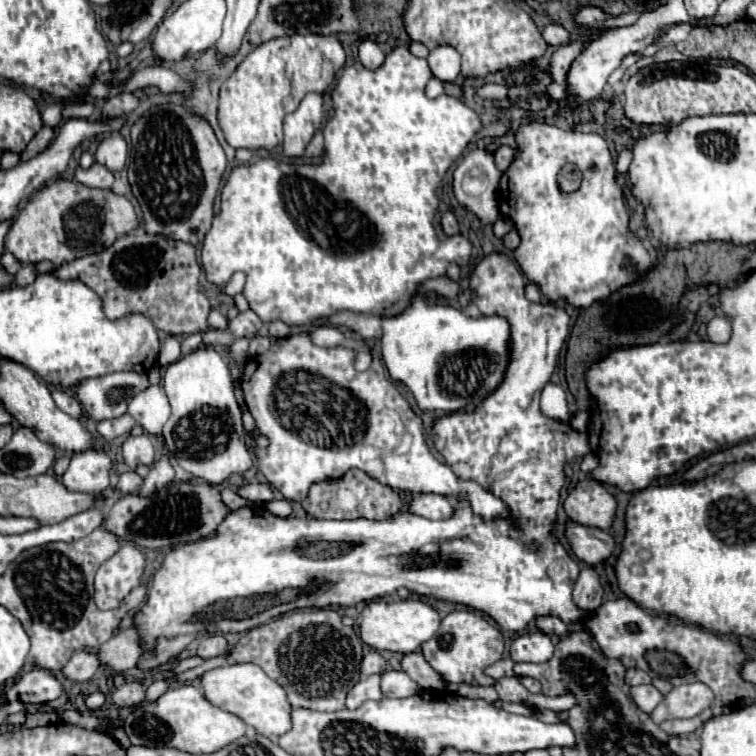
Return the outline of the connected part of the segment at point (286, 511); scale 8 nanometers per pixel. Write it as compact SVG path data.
M272 500L272 502L266 502L266 510L272 512L274 516L288 518L292 514L292 504L288 500Z

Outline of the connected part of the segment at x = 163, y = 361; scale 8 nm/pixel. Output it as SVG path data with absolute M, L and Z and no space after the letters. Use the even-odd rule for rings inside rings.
M166 336L162 340L162 346L160 346L160 354L158 354L158 364L162 368L166 368L168 364L176 362L180 358L180 340L176 336Z

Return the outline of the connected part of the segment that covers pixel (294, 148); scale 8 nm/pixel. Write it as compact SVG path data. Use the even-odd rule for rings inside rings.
M310 92L302 98L300 106L284 118L284 154L302 156L314 132L322 126L324 100L322 94Z

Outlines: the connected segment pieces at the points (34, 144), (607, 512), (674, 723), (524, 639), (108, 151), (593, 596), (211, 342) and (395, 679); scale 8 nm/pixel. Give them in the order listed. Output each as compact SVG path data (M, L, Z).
M44 126L44 128L32 138L32 142L26 146L26 150L20 154L20 160L30 160L30 158L38 156L38 154L50 144L50 140L54 138L54 134L56 134L56 128Z
M586 478L570 490L564 500L564 510L572 522L606 530L612 524L616 500L598 480Z
M708 708L704 710L702 714L694 716L694 718L688 718L688 720L668 720L668 722L662 722L662 730L666 730L668 734L674 734L674 736L682 736L682 734L688 734L688 732L694 732L696 728L700 728L706 720L710 720L714 716L714 710Z
M530 632L518 636L510 646L510 656L514 662L546 662L554 654L554 644L548 634Z
M112 132L108 138L104 138L94 154L96 162L106 166L110 172L120 172L126 164L126 156L128 156L128 146L118 132Z
M584 568L574 584L574 604L582 608L586 614L592 614L602 604L602 584L598 580L598 574L592 568Z
M210 330L210 332L204 332L202 336L202 344L204 346L216 346L216 344L228 344L230 342L230 334L228 332L220 332L220 330Z
M386 670L386 674L382 674L380 690L386 698L408 698L418 692L418 686L404 670Z

